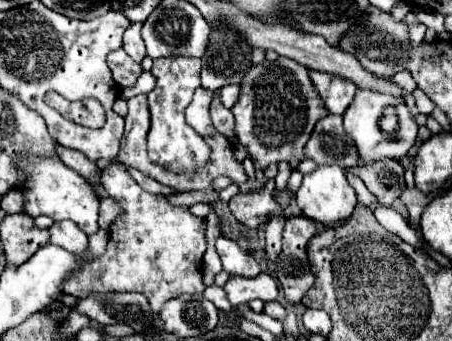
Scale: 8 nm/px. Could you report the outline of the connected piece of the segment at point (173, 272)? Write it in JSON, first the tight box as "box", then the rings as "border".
{"box":[62,161,206,313],"border":[[[114,161],[102,175],[102,185],[122,205],[122,213],[114,219],[110,225],[110,239],[106,245],[106,251],[100,257],[94,259],[82,259],[80,269],[74,271],[66,281],[62,283],[62,293],[74,295],[74,297],[86,297],[90,293],[96,295],[110,295],[118,291],[136,291],[148,297],[150,307],[154,313],[160,313],[162,305],[182,293],[204,293],[202,283],[202,255],[206,251],[206,219],[200,219],[188,211],[186,205],[172,205],[164,195],[152,195],[146,193],[126,171],[124,165]]]}

